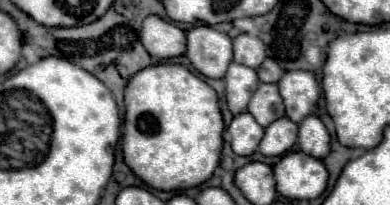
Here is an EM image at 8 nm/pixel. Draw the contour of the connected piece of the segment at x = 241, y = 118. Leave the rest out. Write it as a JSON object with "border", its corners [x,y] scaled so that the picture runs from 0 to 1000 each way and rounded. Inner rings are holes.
{"border":[[[621,546],[600,566],[595,605],[585,615],[585,663],[590,663],[590,712],[610,761],[641,761],[667,702],[677,624],[662,615],[662,595],[641,546]]]}

